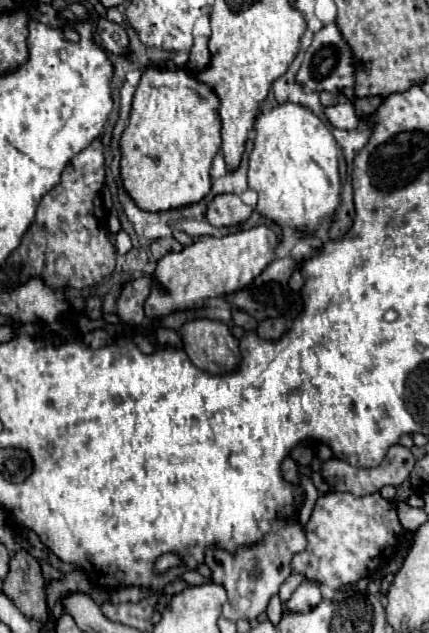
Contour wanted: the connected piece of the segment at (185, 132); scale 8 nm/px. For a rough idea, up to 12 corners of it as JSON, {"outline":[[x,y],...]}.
{"outline":[[145,67],[121,177],[145,211],[197,203],[221,149],[219,97]]}

